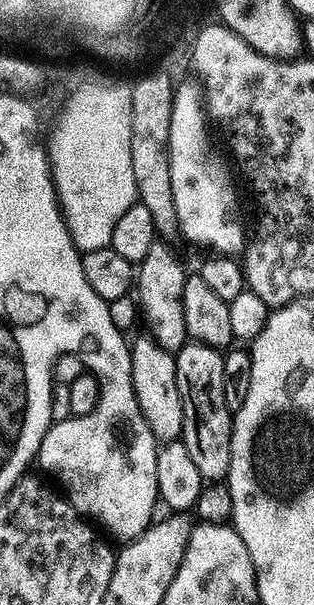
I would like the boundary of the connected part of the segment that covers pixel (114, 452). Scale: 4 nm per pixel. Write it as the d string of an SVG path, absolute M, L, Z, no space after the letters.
M76 346L76 354L98 380L100 399L90 413L49 426L40 445L38 466L40 462L46 473L60 481L59 489L81 516L127 544L154 521L152 513L158 507L158 443L142 416L142 408L138 408L132 374L120 378L108 362L108 350L100 350L100 346Z

